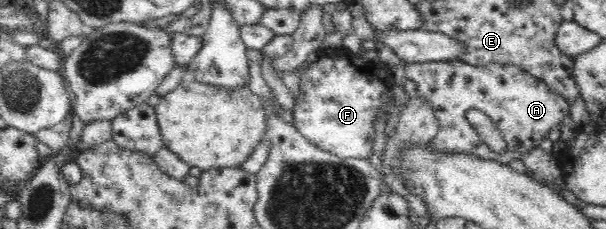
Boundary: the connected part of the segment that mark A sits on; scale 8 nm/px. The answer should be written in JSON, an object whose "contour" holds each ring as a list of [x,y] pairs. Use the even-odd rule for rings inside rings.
{"contour":[[[460,59],[427,60],[423,63],[405,64],[409,89],[418,95],[432,110],[437,122],[437,134],[428,143],[438,155],[463,153],[485,161],[497,161],[508,165],[513,159],[529,156],[531,150],[541,145],[543,137],[560,127],[569,113],[565,98],[549,89],[549,86],[515,65],[485,65],[475,67]],[[479,109],[489,115],[507,142],[507,153],[499,155],[482,142],[473,125],[467,119],[467,111]]]}

